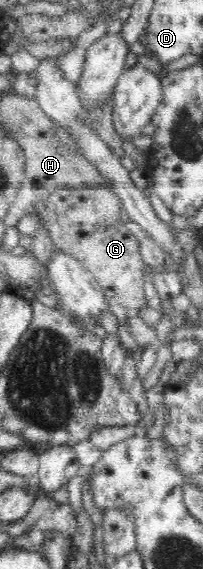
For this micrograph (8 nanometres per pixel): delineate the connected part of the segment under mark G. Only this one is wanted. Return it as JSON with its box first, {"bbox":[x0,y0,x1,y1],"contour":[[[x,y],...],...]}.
{"bbox":[42,185,147,312],"contour":[[[105,185],[58,188],[46,198],[45,203],[46,213],[42,222],[56,250],[75,257],[101,285],[109,303],[121,304],[135,312],[147,308],[144,294],[144,268],[147,264],[139,252],[138,236],[128,232],[121,222],[122,206],[112,189]]]}

